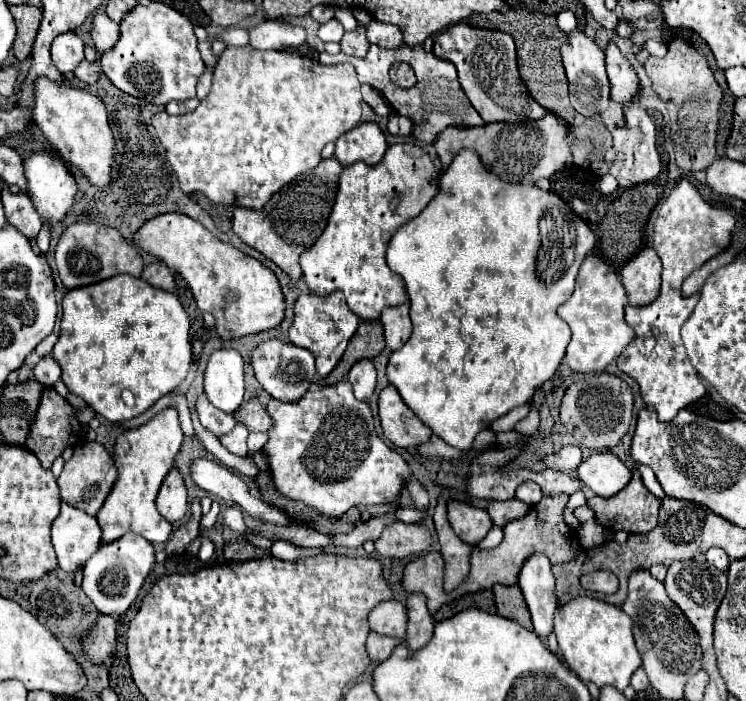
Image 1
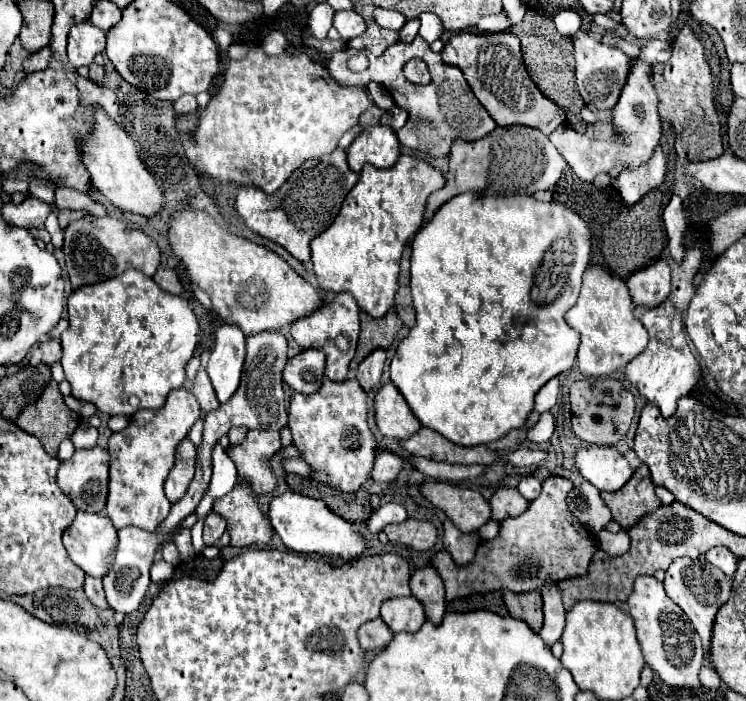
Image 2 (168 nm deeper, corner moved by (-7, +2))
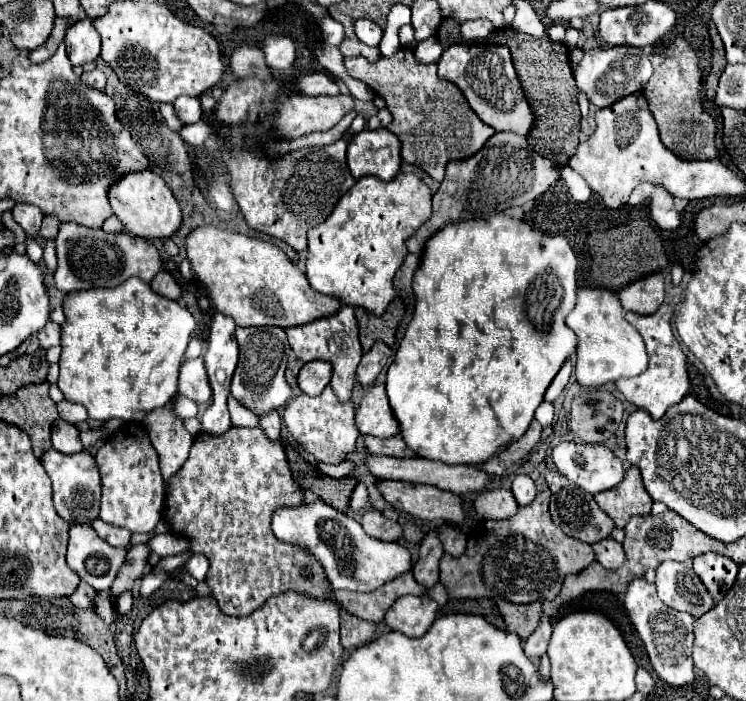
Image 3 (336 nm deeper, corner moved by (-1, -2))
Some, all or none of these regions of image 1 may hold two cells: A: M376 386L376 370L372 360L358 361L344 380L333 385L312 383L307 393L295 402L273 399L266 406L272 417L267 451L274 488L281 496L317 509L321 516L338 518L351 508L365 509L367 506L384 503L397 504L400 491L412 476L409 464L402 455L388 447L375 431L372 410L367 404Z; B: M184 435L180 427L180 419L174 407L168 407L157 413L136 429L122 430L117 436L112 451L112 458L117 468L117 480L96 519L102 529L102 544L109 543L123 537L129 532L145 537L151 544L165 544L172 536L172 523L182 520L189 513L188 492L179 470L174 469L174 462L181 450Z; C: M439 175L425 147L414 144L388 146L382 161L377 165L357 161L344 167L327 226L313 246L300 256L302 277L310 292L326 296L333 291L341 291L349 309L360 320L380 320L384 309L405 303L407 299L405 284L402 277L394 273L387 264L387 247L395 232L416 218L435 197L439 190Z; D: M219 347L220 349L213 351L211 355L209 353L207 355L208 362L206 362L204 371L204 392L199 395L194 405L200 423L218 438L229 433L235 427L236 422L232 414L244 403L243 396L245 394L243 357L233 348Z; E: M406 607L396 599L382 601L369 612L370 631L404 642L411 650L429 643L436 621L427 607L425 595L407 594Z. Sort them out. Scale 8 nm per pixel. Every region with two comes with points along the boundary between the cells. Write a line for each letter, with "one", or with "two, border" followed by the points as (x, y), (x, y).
A: two, border (345, 379), (349, 382), (354, 396), (366, 402)
B: two, border (173, 468), (164, 477), (155, 498), (155, 506), (158, 512), (171, 523)
C: one
D: two, border (204, 391), (206, 397), (215, 406), (231, 414)
E: two, border (406, 607), (407, 623), (403, 640)

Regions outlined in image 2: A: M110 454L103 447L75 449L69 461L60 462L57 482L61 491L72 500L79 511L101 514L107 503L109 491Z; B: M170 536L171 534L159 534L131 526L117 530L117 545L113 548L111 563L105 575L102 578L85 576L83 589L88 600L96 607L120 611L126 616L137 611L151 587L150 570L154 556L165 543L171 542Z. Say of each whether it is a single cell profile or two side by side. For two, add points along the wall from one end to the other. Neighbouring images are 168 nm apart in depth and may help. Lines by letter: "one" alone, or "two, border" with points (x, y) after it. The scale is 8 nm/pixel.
A: one
B: two, border (101, 578), (104, 598), (108, 607)

